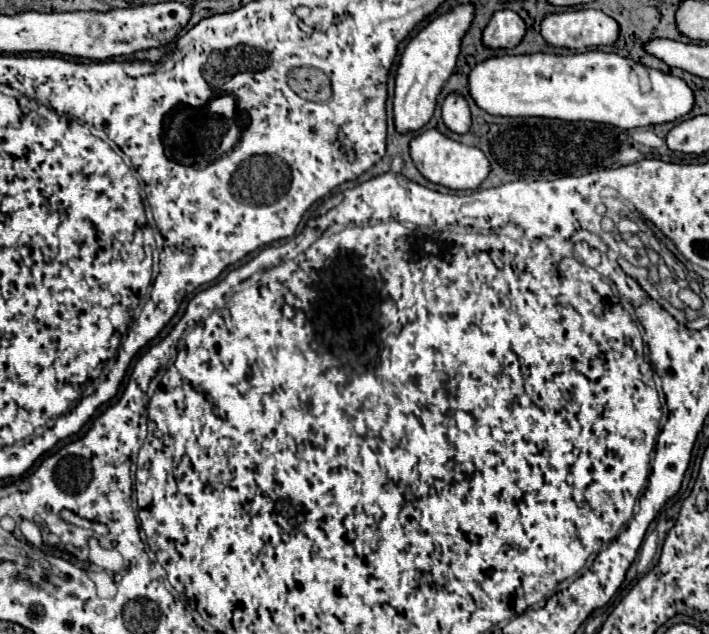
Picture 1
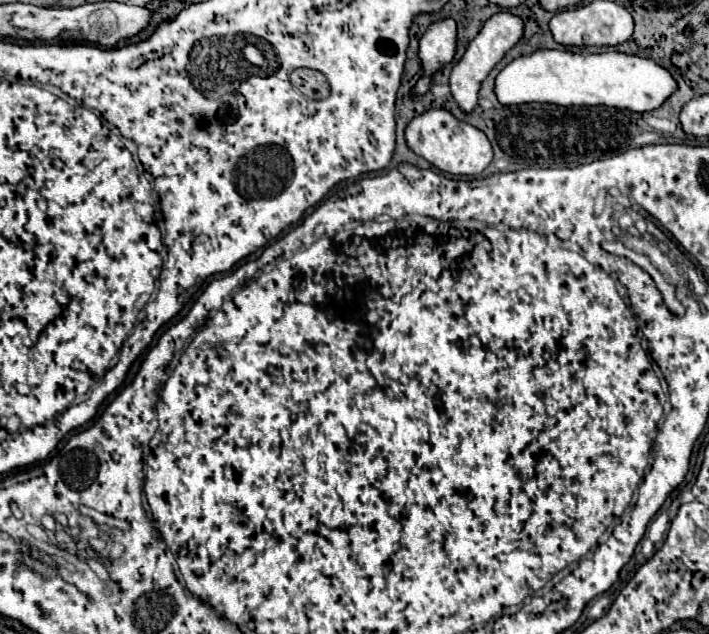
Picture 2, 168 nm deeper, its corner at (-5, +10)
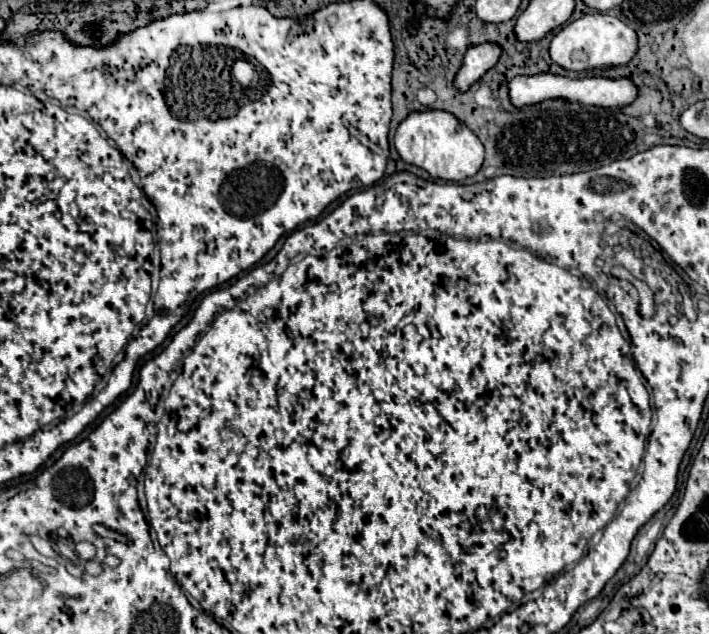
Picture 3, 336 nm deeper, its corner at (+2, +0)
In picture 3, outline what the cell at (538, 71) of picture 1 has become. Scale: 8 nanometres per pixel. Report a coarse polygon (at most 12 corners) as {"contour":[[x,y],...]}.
{"contour":[[516,76],[514,106],[562,98],[584,106],[626,106],[630,78]]}

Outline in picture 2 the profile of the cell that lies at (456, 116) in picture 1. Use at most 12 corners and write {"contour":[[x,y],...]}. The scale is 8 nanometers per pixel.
{"contour":[[493,14],[453,66],[451,94],[465,114],[483,78],[523,36],[523,18]]}

